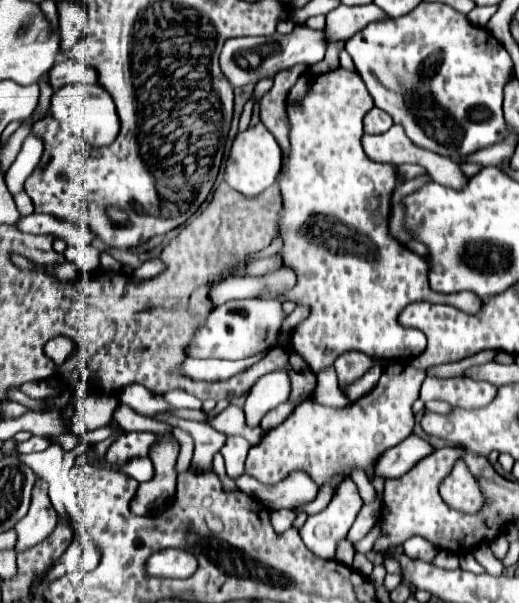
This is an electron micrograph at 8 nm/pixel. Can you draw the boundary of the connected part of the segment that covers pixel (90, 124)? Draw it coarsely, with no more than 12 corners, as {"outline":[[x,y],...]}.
{"outline":[[67,85],[53,93],[61,127],[105,147],[119,115],[101,85]]}

